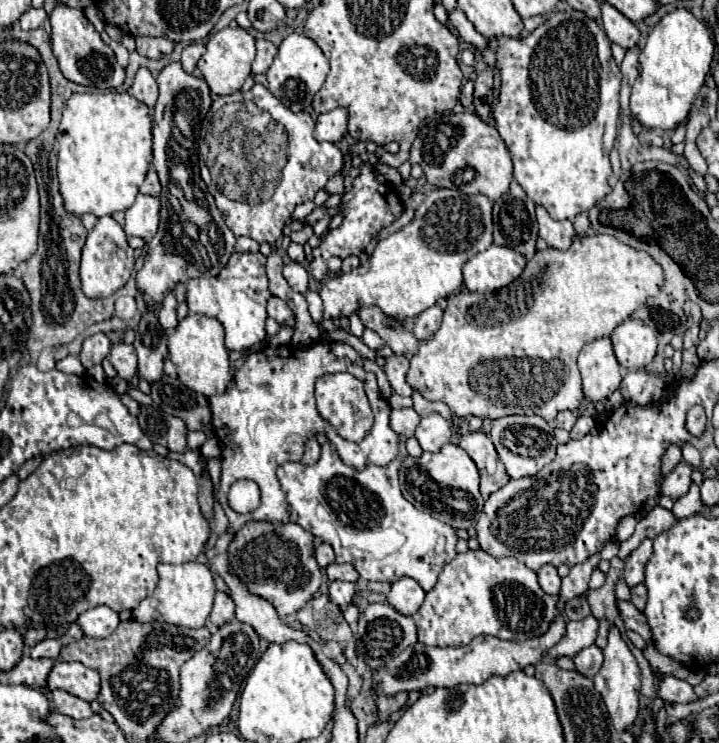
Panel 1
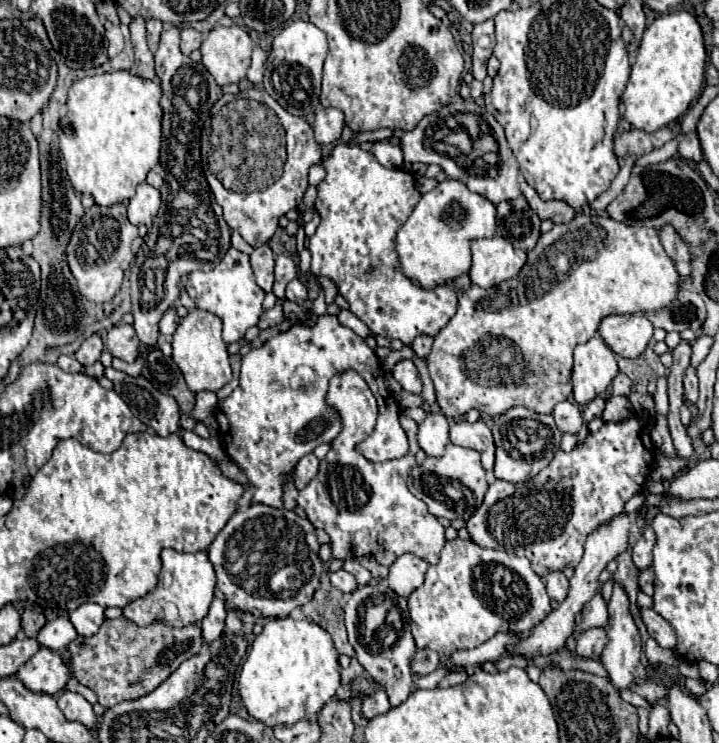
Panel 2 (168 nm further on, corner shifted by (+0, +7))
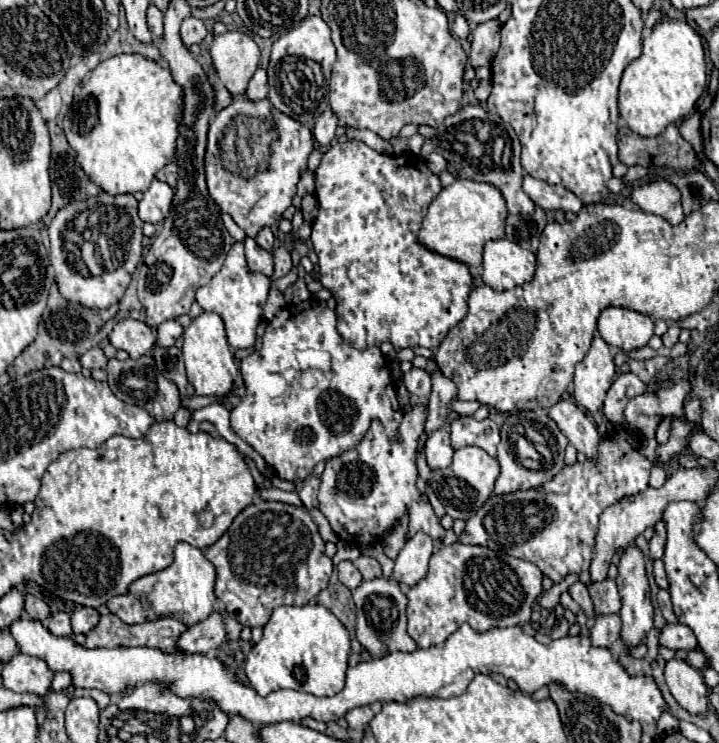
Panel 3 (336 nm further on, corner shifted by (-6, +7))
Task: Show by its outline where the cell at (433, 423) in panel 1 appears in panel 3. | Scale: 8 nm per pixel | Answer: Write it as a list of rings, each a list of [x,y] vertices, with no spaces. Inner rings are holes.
[[[440,428],[436,432],[432,432],[426,440],[426,460],[430,470],[440,470],[440,468],[448,468],[452,464],[452,446],[450,446],[450,434],[446,428]]]

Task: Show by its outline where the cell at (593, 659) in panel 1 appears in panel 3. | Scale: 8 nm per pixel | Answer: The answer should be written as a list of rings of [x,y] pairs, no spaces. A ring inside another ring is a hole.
[[[602,614],[596,616],[596,624],[590,632],[592,644],[596,646],[610,646],[620,638],[620,628],[622,628],[622,620],[618,614]]]

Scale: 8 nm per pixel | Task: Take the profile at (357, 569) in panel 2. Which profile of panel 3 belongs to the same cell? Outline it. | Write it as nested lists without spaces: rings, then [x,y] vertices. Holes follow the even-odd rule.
[[[360,556],[354,560],[356,568],[360,570],[360,574],[364,576],[364,580],[374,580],[374,578],[380,578],[382,576],[382,568],[378,564],[376,558],[370,558],[370,556]]]

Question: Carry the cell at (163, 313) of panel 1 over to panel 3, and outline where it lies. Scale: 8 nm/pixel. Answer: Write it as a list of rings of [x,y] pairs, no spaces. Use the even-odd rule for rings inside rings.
[[[166,320],[164,324],[160,324],[160,326],[156,328],[156,332],[158,332],[156,346],[160,346],[160,348],[170,348],[170,346],[174,346],[176,338],[182,336],[182,326],[180,326],[176,320]]]

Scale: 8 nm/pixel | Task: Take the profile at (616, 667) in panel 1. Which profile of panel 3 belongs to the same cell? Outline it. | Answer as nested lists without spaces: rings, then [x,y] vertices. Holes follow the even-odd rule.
[[[630,544],[628,548],[624,548],[624,554],[620,556],[620,564],[618,564],[616,584],[618,584],[620,596],[622,596],[622,610],[620,610],[622,640],[628,646],[636,646],[642,642],[646,632],[652,628],[652,620],[654,620],[654,608],[652,608],[652,600],[650,600],[650,584],[648,584],[646,566],[644,566],[644,554],[640,552],[638,546]]]

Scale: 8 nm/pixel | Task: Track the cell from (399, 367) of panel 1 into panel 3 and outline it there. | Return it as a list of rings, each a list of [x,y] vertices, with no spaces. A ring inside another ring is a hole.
[[[412,368],[404,374],[404,386],[410,392],[410,396],[418,400],[426,400],[430,396],[430,374],[420,368]]]

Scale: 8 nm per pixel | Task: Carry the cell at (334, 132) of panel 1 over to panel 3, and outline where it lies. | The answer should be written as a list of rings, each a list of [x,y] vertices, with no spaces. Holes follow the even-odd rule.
[[[324,110],[320,114],[320,118],[316,120],[316,126],[312,130],[316,142],[320,146],[330,146],[334,142],[334,134],[336,134],[336,126],[338,126],[338,118],[332,110]]]

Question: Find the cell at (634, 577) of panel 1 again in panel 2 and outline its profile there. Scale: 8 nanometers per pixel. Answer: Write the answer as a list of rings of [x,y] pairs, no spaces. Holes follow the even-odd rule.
[[[646,526],[640,540],[632,548],[632,560],[638,570],[646,570],[652,564],[652,548],[654,548],[654,530],[652,526]]]

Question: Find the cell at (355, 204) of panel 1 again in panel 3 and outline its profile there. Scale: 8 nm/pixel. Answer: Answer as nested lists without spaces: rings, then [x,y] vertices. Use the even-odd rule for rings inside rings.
[[[348,140],[342,144],[334,144],[324,152],[320,166],[316,168],[316,200],[318,200],[318,216],[312,222],[312,244],[318,254],[318,266],[320,266],[320,284],[336,298],[336,330],[342,336],[346,344],[350,344],[356,350],[364,350],[370,346],[380,346],[382,342],[390,342],[394,348],[416,348],[416,346],[426,346],[426,348],[438,348],[444,336],[448,334],[450,328],[454,328],[468,312],[468,294],[472,288],[472,274],[468,266],[460,260],[452,260],[448,256],[442,256],[438,252],[428,250],[424,244],[418,242],[418,232],[422,226],[422,220],[426,216],[426,210],[430,202],[442,192],[442,184],[436,174],[430,172],[426,162],[420,156],[394,156],[394,154],[380,154],[366,146],[362,140]]]

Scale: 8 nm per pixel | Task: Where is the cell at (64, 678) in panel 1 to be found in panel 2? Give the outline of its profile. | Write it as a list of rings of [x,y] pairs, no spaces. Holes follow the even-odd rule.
[[[40,648],[20,670],[18,680],[30,688],[32,692],[44,692],[44,694],[56,694],[66,688],[68,680],[72,676],[72,670],[68,662],[60,656],[60,652]]]

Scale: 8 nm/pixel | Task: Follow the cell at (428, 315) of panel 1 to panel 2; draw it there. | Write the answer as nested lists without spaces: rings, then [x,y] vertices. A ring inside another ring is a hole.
[[[418,336],[418,338],[412,342],[412,350],[414,350],[418,356],[426,358],[426,354],[428,354],[430,348],[432,348],[432,342],[434,342],[432,336]]]

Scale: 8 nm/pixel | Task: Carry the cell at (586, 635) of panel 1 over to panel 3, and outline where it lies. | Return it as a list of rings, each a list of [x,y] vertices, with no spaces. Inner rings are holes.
[[[604,578],[602,582],[588,584],[596,614],[616,614],[620,612],[620,594],[616,582],[612,578]]]

